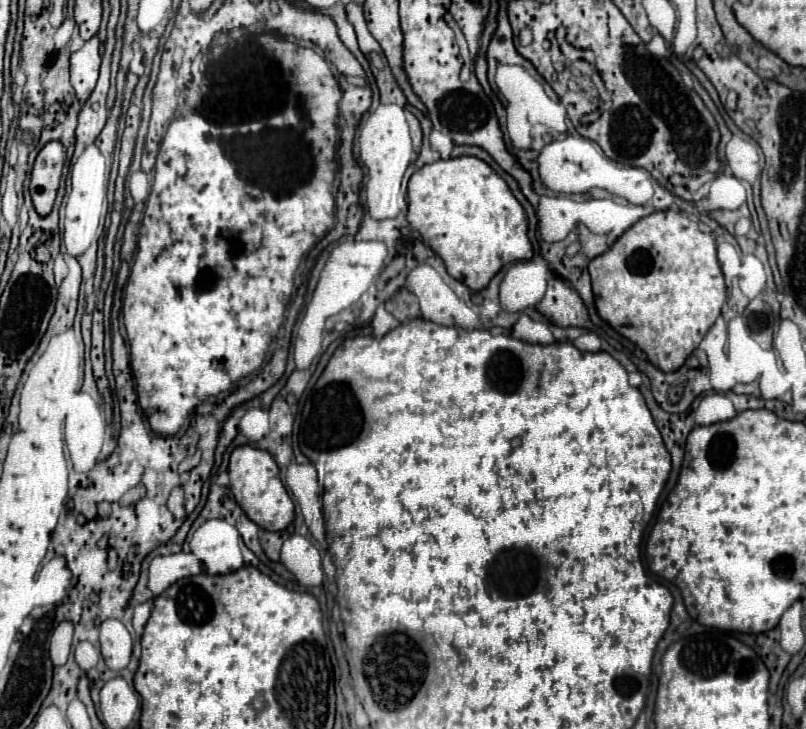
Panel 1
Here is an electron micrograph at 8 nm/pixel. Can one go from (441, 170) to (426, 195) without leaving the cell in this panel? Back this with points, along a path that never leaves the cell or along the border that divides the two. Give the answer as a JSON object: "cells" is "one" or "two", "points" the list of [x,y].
{"cells":"one","points":[[425,179]]}

